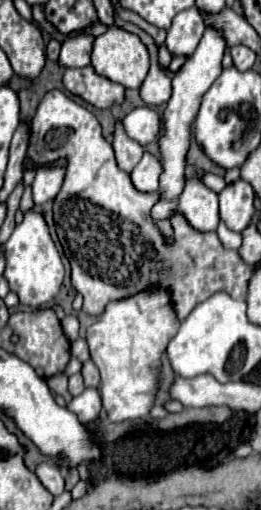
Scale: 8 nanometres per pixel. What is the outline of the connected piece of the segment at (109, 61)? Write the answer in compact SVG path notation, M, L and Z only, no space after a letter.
M114 26L114 28L108 28L106 34L96 38L94 52L92 52L92 66L100 76L104 76L116 84L122 84L124 88L136 88L138 90L138 88L142 88L142 82L150 70L148 48L142 44L142 40L138 36L124 32L124 30Z

